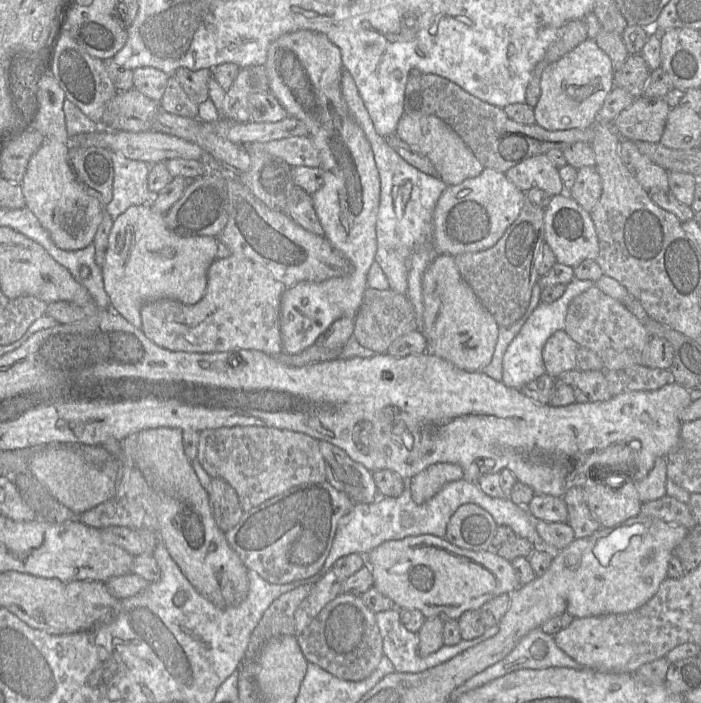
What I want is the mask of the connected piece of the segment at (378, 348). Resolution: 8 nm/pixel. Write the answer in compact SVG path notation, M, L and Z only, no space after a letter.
M366 288L362 304L354 318L353 336L361 346L376 354L383 354L394 340L414 330L417 330L415 311L406 295L391 289Z

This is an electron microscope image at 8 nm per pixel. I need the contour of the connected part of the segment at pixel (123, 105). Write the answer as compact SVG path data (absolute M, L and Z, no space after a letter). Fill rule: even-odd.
M135 88L119 91L104 110L103 128L111 131L150 131L153 119L160 109L160 103Z

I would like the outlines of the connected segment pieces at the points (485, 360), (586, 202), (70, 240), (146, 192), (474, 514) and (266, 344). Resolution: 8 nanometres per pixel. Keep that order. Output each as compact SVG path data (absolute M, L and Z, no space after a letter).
M438 254L422 278L423 336L428 351L466 372L482 371L492 360L499 326L469 284L462 278L453 256Z
M595 166L578 169L576 180L572 188L566 190L566 194L590 213L602 194L602 181Z
M49 72L39 76L36 98L37 113L32 129L42 133L44 141L31 157L20 183L26 206L58 248L67 251L80 250L93 244L97 227L103 217L103 205L82 189L70 168L67 159L69 137L63 112L65 93Z
M110 151L113 163L112 199L104 212L114 220L130 206L149 204L154 194L148 188L150 164L126 158L120 152Z
M467 503L461 505L451 516L445 539L466 550L490 550L497 527L487 511L476 504Z
M231 254L229 257L224 259L215 259L211 263L207 272L207 287L205 294L196 304L187 305L173 299L159 299L144 304L140 312L142 321L140 330L154 344L169 351L182 351L190 353L220 353L233 350L255 350L262 351L268 355L277 356L282 353L280 306L282 294L286 289L287 287L283 283L275 280L272 274L262 265Z

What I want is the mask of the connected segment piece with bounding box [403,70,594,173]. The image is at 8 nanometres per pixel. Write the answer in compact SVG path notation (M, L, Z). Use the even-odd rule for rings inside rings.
M411 70L405 87L404 115L433 115L442 119L465 142L484 168L506 173L510 168L552 149L563 151L576 142L590 144L593 128L547 131L533 125L524 125L510 119L502 108L484 102L463 90L451 80L436 74Z

